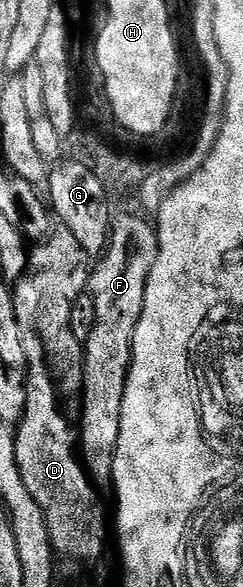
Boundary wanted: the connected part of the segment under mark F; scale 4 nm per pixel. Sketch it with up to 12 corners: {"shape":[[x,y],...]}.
{"shape":[[112,224],[90,275],[80,458],[111,488],[156,227]]}

